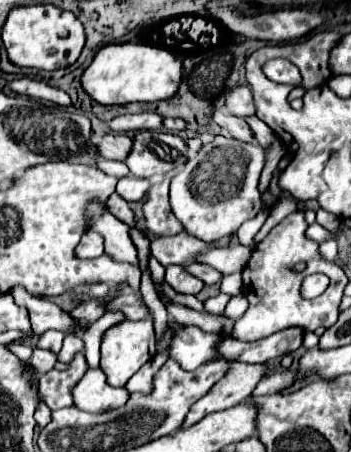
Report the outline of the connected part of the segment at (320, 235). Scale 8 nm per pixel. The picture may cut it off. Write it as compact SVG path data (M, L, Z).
M319 223L309 225L309 229L307 229L307 233L305 233L305 235L307 235L307 239L313 239L313 241L317 241L317 243L331 239L331 233L329 233L329 231L325 231Z

